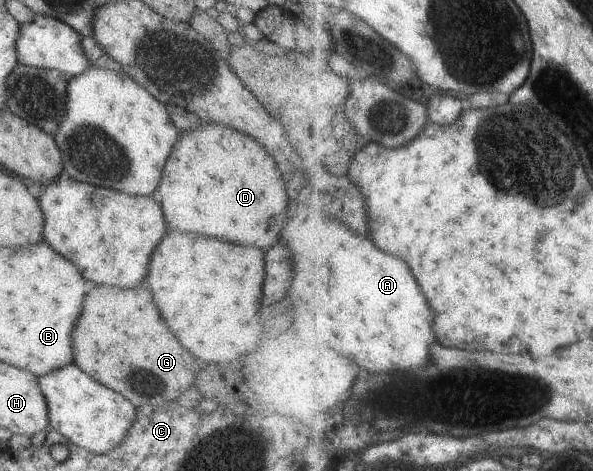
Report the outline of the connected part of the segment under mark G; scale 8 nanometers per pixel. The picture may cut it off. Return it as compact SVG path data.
M144 281L137 288L122 289L114 286L95 286L87 296L83 304L81 320L77 322L77 328L73 332L73 363L84 370L93 380L103 386L115 390L124 396L136 407L143 404L159 407L165 402L177 400L179 392L194 386L195 374L199 370L195 356L191 356L179 340L173 336L173 332L161 318L159 310L155 310L155 300L151 296L151 290Z

